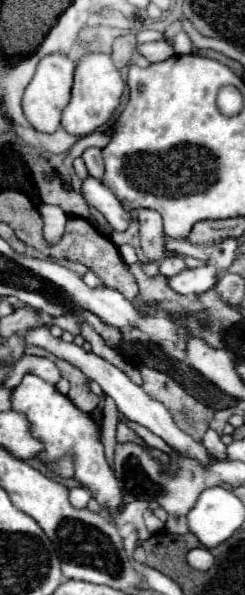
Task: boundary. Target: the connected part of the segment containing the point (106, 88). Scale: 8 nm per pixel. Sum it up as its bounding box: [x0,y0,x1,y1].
[61,53,125,137]

